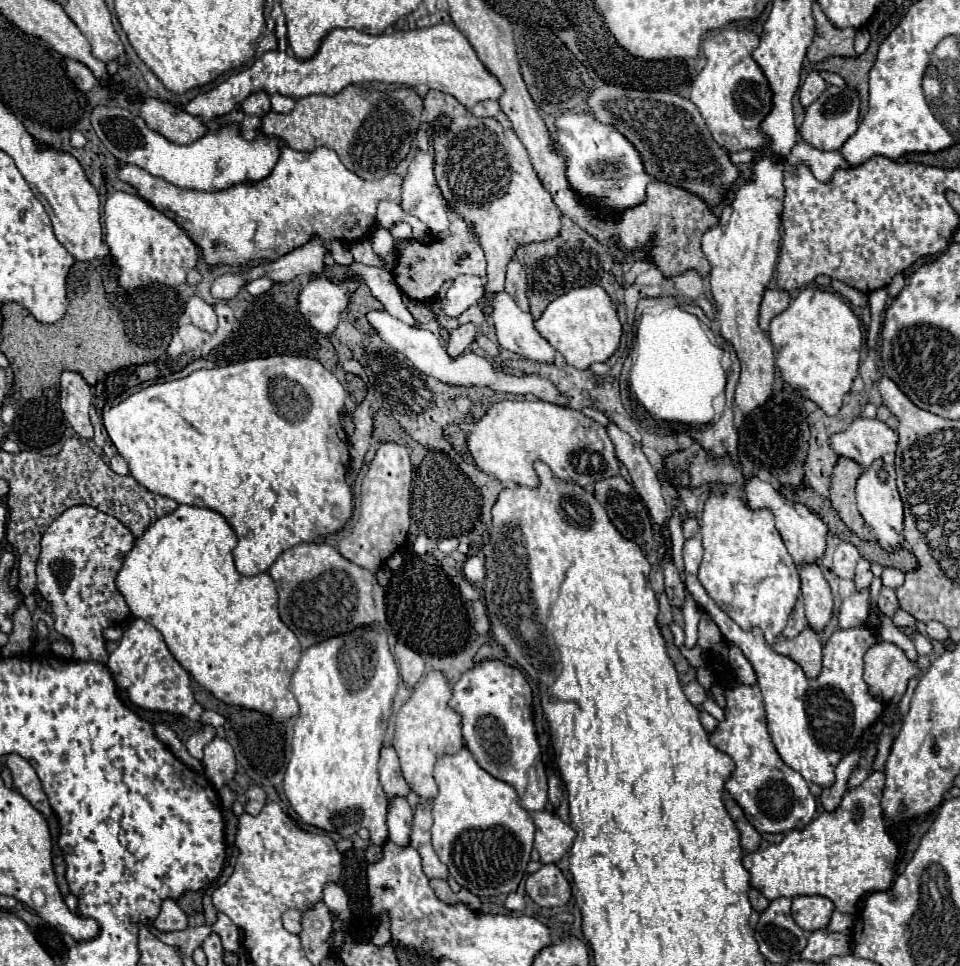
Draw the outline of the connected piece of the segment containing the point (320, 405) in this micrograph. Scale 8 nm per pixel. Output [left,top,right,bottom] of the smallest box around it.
[103,356,351,576]

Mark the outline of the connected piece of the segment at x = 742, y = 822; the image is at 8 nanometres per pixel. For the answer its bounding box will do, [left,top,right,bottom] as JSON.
[723,792,761,852]

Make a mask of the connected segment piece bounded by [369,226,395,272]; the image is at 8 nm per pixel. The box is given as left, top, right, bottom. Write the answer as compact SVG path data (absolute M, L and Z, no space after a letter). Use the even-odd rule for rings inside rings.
M377 226L377 228L373 230L373 234L369 236L369 242L371 242L373 250L375 250L379 256L385 258L385 270L391 272L391 266L395 264L395 260L393 260L393 256L391 256L391 252L393 252L393 236L391 236L391 232L389 232L387 228Z

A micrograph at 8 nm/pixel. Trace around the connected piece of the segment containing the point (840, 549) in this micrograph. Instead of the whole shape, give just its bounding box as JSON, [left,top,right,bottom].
[833,542,859,580]

